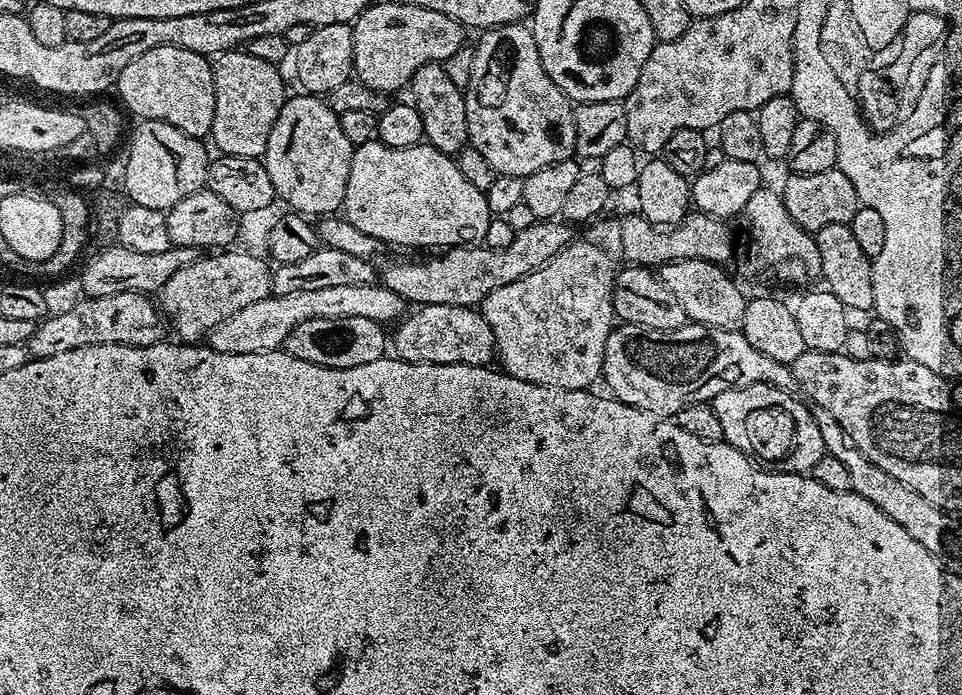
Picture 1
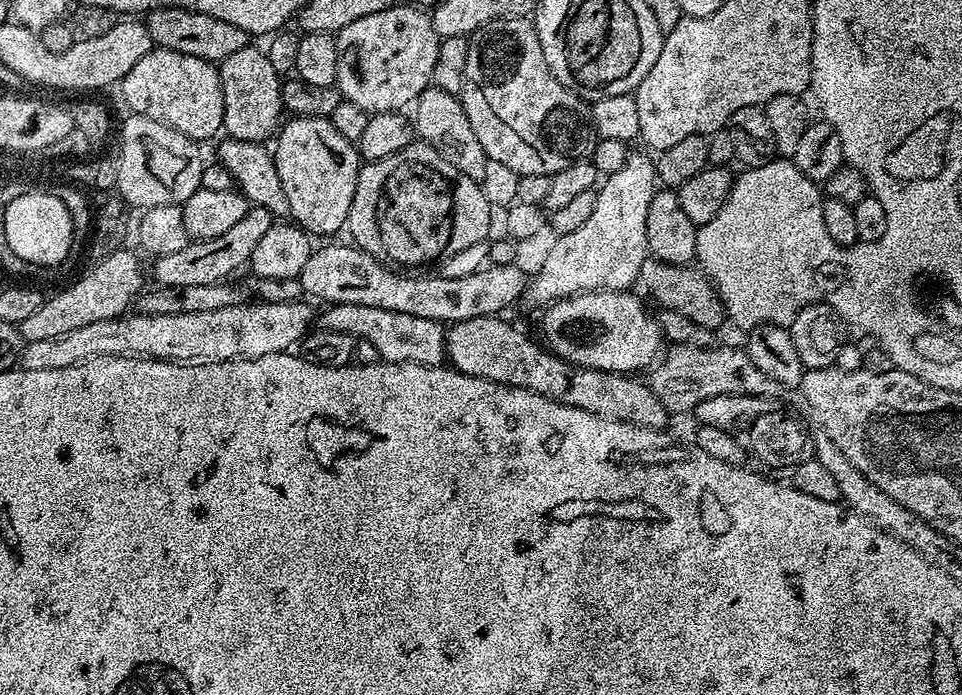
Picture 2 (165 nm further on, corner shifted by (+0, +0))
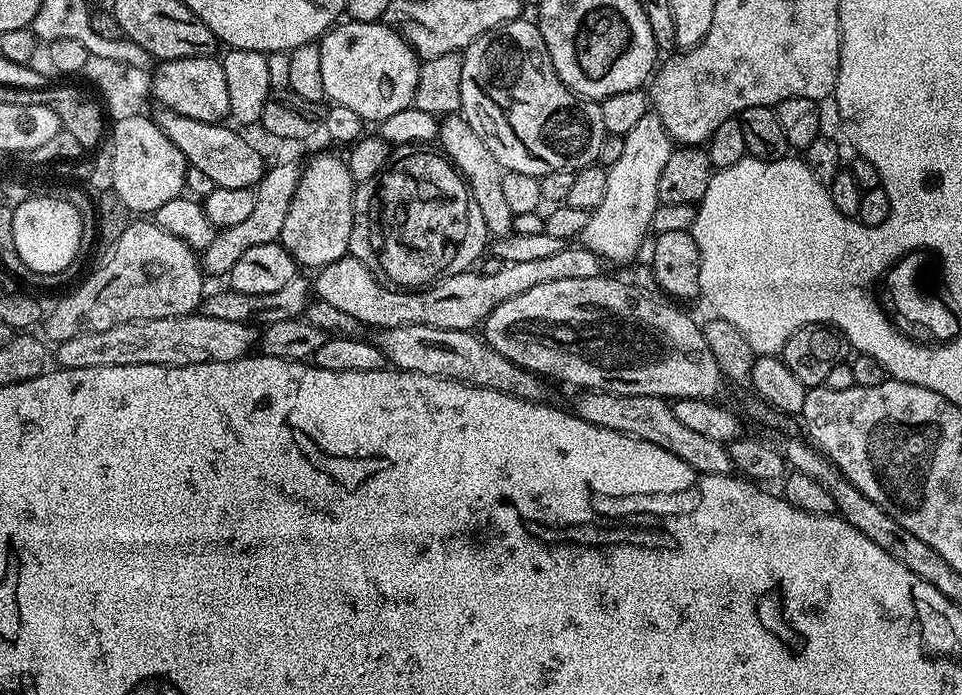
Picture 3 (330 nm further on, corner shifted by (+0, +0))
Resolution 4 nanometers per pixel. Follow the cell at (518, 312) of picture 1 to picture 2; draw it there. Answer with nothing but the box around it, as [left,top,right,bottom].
[527,154,658,306]

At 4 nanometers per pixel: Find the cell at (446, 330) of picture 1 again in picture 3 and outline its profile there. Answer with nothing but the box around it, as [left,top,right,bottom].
[575,390,733,475]

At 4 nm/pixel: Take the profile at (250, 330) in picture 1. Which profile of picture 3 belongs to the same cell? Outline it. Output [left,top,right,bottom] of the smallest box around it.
[54,314,258,368]

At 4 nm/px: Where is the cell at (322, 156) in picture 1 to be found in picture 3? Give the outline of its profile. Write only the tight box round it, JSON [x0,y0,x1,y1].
[279,155,357,270]

